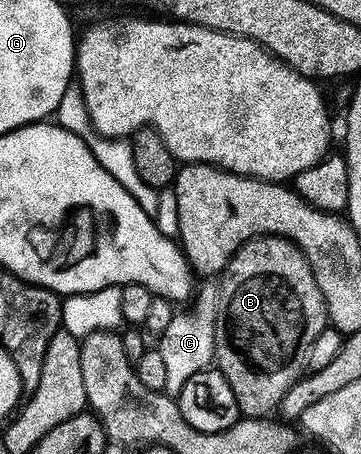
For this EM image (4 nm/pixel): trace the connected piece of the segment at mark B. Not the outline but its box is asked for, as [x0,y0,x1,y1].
[214,235,328,419]

